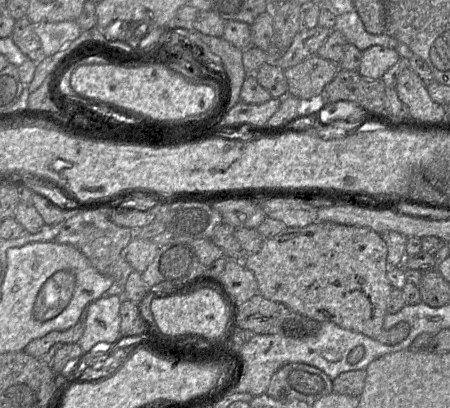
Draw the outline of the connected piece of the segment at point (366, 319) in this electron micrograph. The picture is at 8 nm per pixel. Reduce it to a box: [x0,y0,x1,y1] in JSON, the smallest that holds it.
[243,222,410,345]

